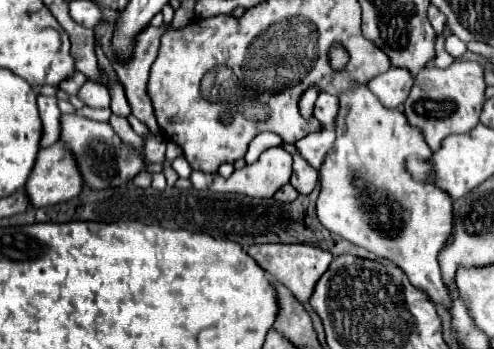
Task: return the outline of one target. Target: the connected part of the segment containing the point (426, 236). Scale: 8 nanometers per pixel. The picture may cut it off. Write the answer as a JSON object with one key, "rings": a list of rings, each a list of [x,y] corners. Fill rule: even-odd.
{"rings":[[[366,85],[340,91],[336,141],[318,171],[320,195],[316,211],[320,223],[328,231],[396,263],[414,287],[446,307],[450,301],[440,275],[438,251],[444,247],[452,231],[452,199],[434,183],[414,179],[408,173],[406,157],[412,153],[418,153],[422,159],[430,159],[432,155],[422,129],[410,125],[400,109],[386,109]],[[381,194],[386,195],[383,201]],[[379,202],[392,205],[392,213],[402,221],[396,237],[390,237],[378,228]]]}

